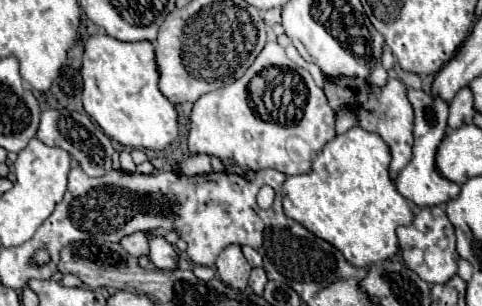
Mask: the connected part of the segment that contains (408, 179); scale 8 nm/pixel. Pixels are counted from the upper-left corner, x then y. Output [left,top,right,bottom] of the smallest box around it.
[395,89,459,207]

